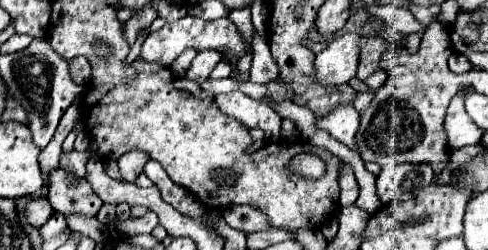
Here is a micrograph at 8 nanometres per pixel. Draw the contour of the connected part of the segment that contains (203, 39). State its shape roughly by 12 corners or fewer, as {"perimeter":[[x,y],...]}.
{"perimeter":[[183,16],[143,42],[141,58],[171,66],[185,50],[241,58],[245,42],[229,18]]}

